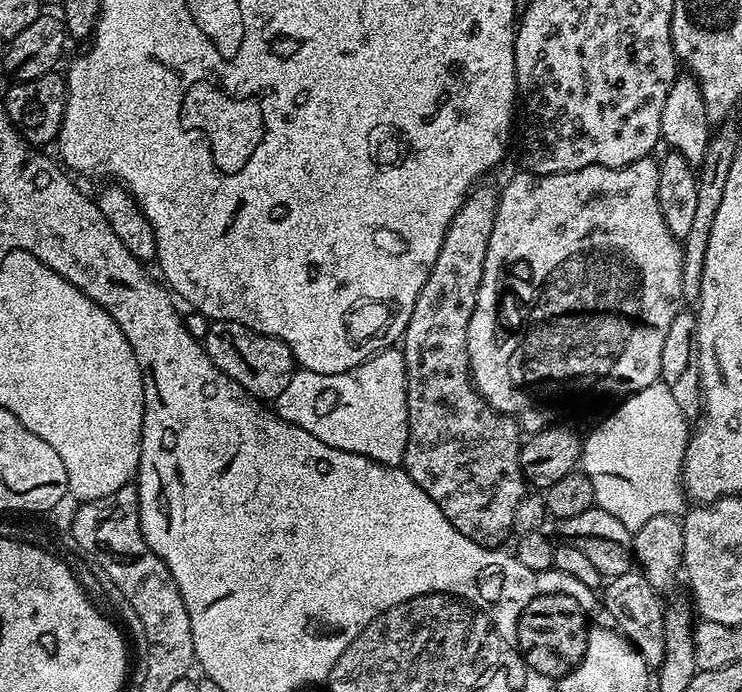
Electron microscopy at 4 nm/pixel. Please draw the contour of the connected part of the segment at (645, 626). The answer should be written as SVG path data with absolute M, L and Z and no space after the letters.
M629 570L621 576L613 576L602 588L602 608L606 616L608 611L607 619L640 651L652 670L659 669L666 654L666 638L663 637L665 609L660 608L659 598L657 590L652 588L640 570Z

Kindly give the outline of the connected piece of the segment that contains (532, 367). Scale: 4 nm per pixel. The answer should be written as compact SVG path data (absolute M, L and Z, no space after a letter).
M645 158L635 160L633 164L627 164L621 168L607 168L606 166L586 166L577 172L559 172L549 176L537 176L535 172L520 170L517 176L512 176L508 180L508 185L500 188L500 201L498 202L498 214L494 218L494 230L490 234L490 242L486 250L484 259L484 269L482 270L482 286L478 290L478 302L474 314L470 318L470 330L468 331L468 353L470 354L470 370L472 371L472 382L479 390L480 396L494 410L506 414L510 419L515 420L525 433L531 434L541 432L543 428L549 427L556 416L556 412L563 410L567 404L580 404L585 400L588 404L600 404L603 400L615 401L617 398L633 396L638 390L646 386L657 383L660 378L660 367L662 366L662 345L666 342L666 333L670 330L670 322L674 322L676 313L682 304L680 295L680 283L682 282L682 251L681 241L677 240L674 234L666 226L662 218L662 206L658 204L658 170L659 163L655 159Z

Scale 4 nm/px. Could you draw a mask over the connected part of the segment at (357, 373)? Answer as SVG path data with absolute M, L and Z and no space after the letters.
M396 346L385 348L370 359L362 361L358 367L342 374L314 374L300 368L290 378L286 390L278 394L274 411L286 422L302 426L306 434L314 434L314 438L326 442L326 446L353 452L378 464L399 465L403 461L408 441L408 379L403 351Z

